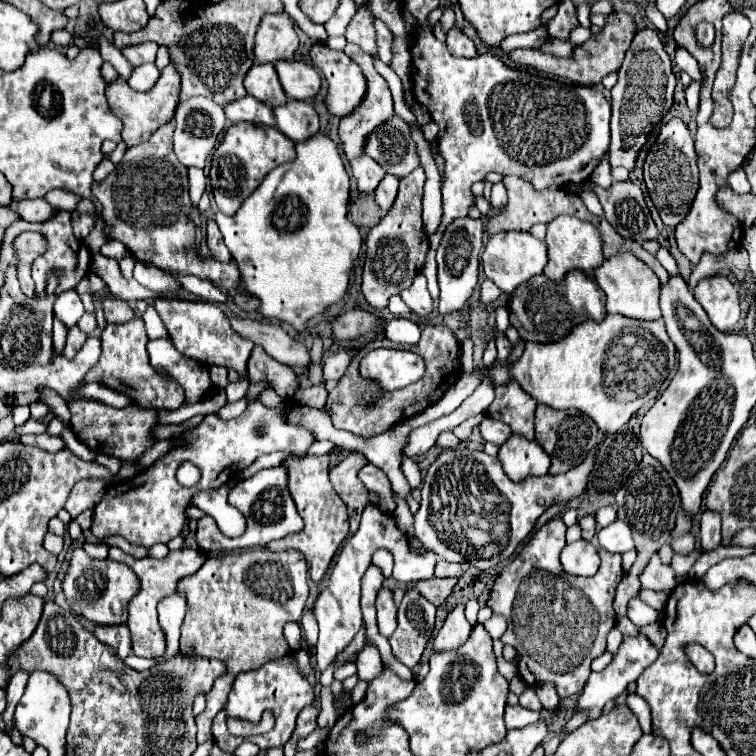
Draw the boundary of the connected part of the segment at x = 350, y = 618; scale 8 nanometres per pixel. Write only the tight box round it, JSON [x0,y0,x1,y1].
[313,504,437,672]

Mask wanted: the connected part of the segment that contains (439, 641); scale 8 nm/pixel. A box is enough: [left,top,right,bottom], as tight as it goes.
[435,604,471,652]

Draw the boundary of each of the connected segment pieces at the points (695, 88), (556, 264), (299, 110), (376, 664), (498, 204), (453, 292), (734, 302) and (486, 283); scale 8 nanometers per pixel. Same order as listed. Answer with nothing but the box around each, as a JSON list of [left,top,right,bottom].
[[685,82,701,114],[543,216,603,280],[273,100,319,142],[357,644,383,680],[489,182,507,210],[437,218,483,314],[693,276,741,332],[479,280,501,306]]

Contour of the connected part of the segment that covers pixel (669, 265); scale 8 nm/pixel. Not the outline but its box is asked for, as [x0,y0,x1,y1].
[657,248,679,276]

